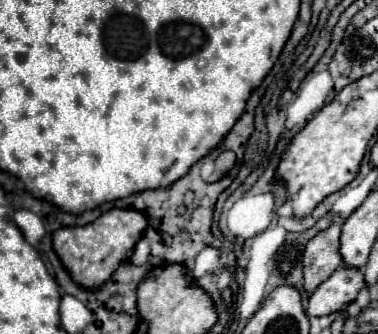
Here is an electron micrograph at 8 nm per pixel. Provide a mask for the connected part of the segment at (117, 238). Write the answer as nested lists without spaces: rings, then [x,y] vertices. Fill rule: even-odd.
[[[110,209],[102,213],[98,219],[84,227],[62,227],[52,233],[52,245],[58,253],[64,267],[70,271],[72,279],[86,287],[86,289],[98,289],[104,281],[110,279],[110,275],[118,269],[118,265],[128,259],[128,253],[134,249],[138,239],[142,237],[148,221],[144,213],[136,209]]]

